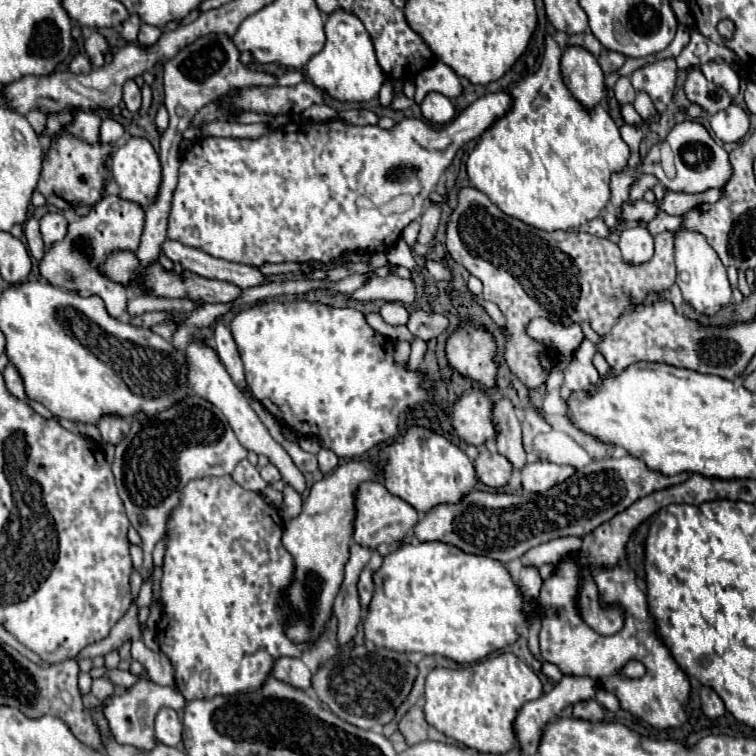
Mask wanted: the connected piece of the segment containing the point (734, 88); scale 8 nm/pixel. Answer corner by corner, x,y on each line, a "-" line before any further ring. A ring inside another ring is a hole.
709,61
701,65
701,71
705,73
707,80
719,87
724,88
733,99
739,93
739,75
725,62

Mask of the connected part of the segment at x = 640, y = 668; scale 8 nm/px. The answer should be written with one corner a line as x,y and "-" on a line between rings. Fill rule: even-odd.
629,661
623,669
621,669
623,677
643,677
645,675
645,665
637,663
637,661

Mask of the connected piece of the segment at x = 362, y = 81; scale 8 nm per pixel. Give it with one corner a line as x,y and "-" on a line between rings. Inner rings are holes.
337,9
327,15
325,33
327,33
325,47
317,55
313,55
305,65
311,83
327,91
327,95
331,95
337,101
365,103
375,99
385,81
385,73
377,63
373,41
363,23
359,21
359,17
353,15
351,11

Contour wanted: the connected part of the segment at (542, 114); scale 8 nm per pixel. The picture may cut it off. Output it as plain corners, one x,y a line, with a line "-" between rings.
547,37
547,49
539,71
509,85
511,109
479,137
467,159
467,175
473,187
485,193
507,215
543,231
565,231
601,217
609,203
609,177
613,171
627,167
631,155
627,143
619,135
619,127
605,107
595,107
589,113
577,103
577,99
573,99
561,77
561,53
561,47

